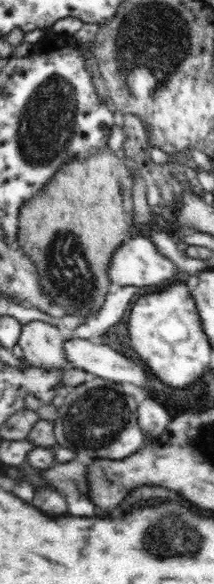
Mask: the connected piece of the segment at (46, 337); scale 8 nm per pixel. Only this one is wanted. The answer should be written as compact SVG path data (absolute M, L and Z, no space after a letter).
M33 320L23 325L19 337L25 363L43 370L64 371L69 363L64 349L66 339L55 326Z

